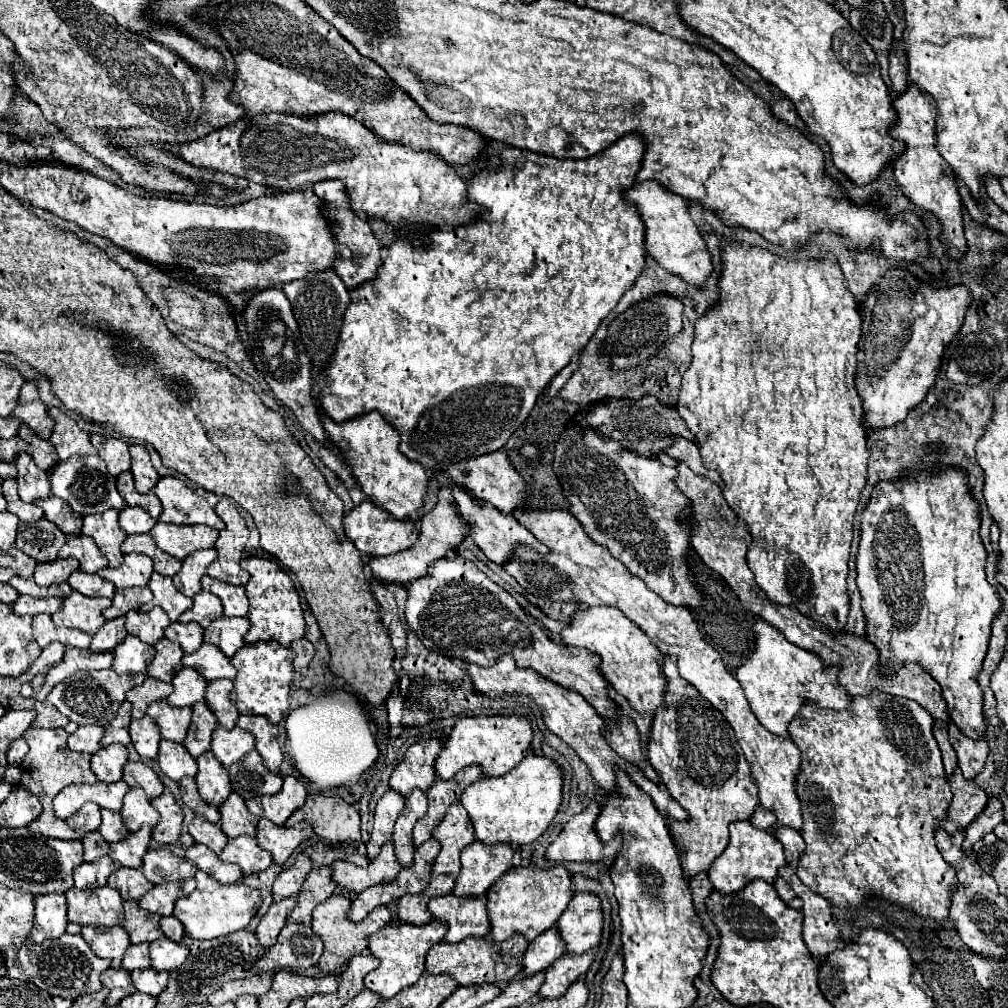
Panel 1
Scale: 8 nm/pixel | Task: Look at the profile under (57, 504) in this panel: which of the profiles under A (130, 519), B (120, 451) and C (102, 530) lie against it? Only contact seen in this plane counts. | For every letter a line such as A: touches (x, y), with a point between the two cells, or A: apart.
A: apart
B: apart
C: touches (81, 525)

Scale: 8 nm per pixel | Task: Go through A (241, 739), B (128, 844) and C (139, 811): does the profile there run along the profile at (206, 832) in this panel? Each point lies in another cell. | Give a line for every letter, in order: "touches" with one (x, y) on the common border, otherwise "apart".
A: apart
B: apart
C: apart

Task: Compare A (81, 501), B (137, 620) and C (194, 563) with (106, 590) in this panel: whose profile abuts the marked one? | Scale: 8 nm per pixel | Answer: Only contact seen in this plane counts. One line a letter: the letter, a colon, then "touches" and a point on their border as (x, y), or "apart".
A: apart
B: apart
C: apart

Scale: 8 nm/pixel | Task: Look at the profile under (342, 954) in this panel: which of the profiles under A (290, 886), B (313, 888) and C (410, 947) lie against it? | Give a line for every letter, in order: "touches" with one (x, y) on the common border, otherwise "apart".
A: apart
B: touches (319, 904)
C: touches (373, 933)

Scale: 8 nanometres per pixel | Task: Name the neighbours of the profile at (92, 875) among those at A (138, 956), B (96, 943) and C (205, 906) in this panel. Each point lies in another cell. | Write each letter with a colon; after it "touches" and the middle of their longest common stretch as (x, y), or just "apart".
A: apart
B: apart
C: apart

